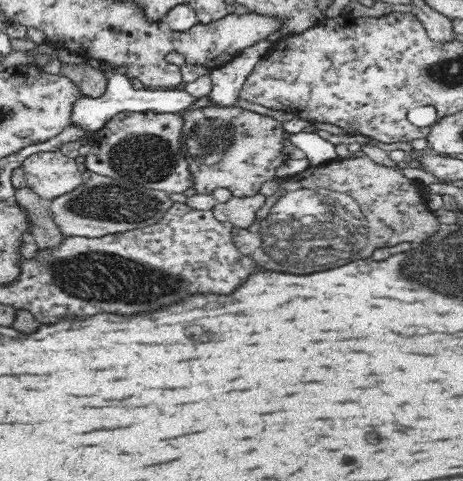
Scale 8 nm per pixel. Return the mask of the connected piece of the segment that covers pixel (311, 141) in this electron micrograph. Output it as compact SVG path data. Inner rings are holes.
M316 132L291 133L289 139L305 152L311 165L327 165L339 158L335 153L336 145L317 135Z

